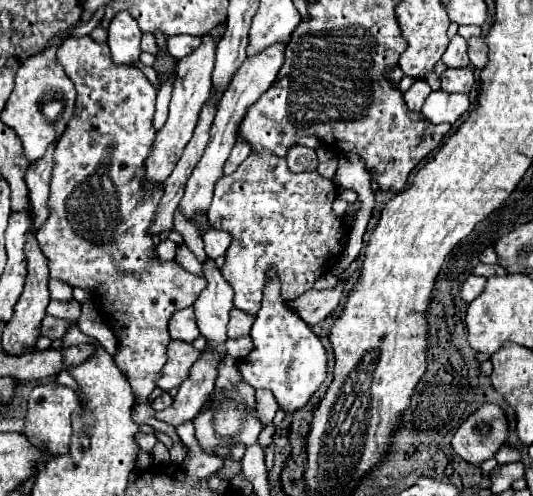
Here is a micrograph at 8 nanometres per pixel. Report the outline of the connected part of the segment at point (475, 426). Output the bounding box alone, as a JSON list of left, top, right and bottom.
[452,405,508,465]

